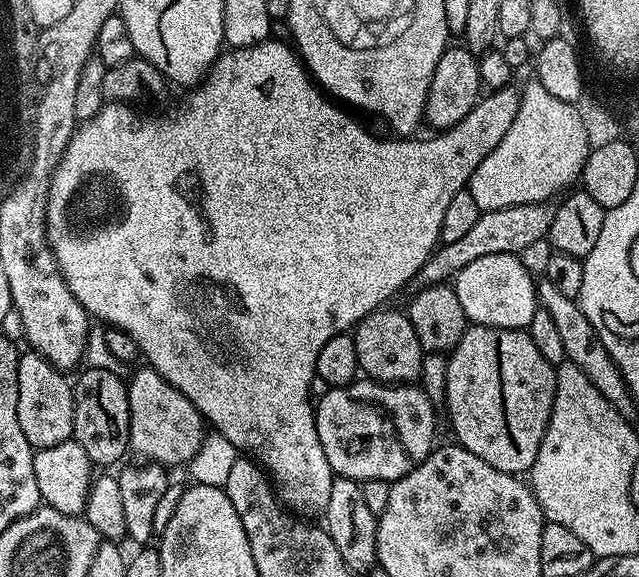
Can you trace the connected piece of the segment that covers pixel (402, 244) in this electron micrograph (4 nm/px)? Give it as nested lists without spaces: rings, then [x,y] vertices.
[[[265,40],[253,46],[237,46],[225,49],[220,57],[216,59],[216,63],[205,74],[204,81],[189,93],[192,95],[173,114],[168,114],[165,118],[139,118],[132,111],[135,109],[131,105],[106,104],[98,112],[98,116],[94,116],[89,122],[79,123],[78,128],[72,134],[72,139],[62,156],[62,160],[56,166],[52,183],[48,189],[48,211],[46,212],[48,244],[52,247],[52,254],[56,258],[58,268],[62,272],[70,292],[74,292],[78,304],[82,304],[82,308],[89,316],[105,327],[121,330],[129,334],[134,339],[134,344],[138,344],[143,361],[151,366],[152,369],[158,371],[170,385],[178,388],[178,392],[182,392],[182,396],[186,396],[186,400],[190,400],[190,404],[194,404],[194,408],[198,408],[198,412],[203,416],[205,423],[215,433],[226,436],[226,440],[230,440],[230,444],[234,444],[237,452],[259,462],[264,467],[265,471],[270,475],[275,489],[278,491],[280,501],[289,510],[300,516],[322,516],[326,512],[326,504],[330,500],[330,484],[334,475],[330,468],[330,460],[326,460],[326,452],[322,452],[322,444],[318,440],[316,412],[313,399],[310,397],[310,380],[316,374],[318,352],[322,352],[322,347],[326,344],[326,340],[330,340],[335,334],[351,331],[356,323],[362,321],[367,314],[372,314],[385,304],[391,303],[388,301],[407,282],[411,283],[415,279],[418,268],[422,268],[422,264],[426,264],[426,260],[432,255],[433,250],[436,249],[440,242],[442,219],[446,212],[446,207],[450,204],[450,199],[454,197],[454,192],[465,189],[468,181],[472,179],[472,173],[478,168],[478,164],[482,164],[482,160],[486,156],[490,156],[490,152],[494,152],[494,148],[498,148],[498,144],[502,144],[502,136],[506,136],[506,132],[510,132],[510,124],[514,124],[514,116],[518,116],[521,95],[517,91],[515,94],[514,91],[508,90],[512,88],[501,88],[495,92],[485,93],[480,101],[476,103],[476,107],[470,112],[466,112],[466,116],[462,116],[462,120],[458,120],[458,124],[454,124],[449,130],[433,133],[431,135],[433,138],[391,136],[385,140],[375,139],[374,136],[370,136],[370,133],[363,129],[356,118],[354,120],[350,115],[343,114],[339,110],[341,107],[335,101],[325,97],[321,87],[310,77],[303,61],[298,57],[297,51],[287,41],[285,41],[286,43],[272,41]]]

